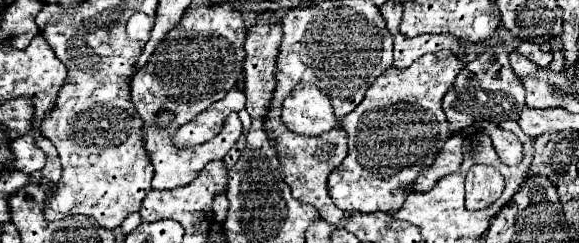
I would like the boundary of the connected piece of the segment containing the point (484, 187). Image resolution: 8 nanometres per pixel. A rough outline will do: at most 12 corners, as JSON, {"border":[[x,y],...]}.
{"border":[[491,168],[487,182],[467,186],[467,210],[491,206],[505,190],[505,178]]}

